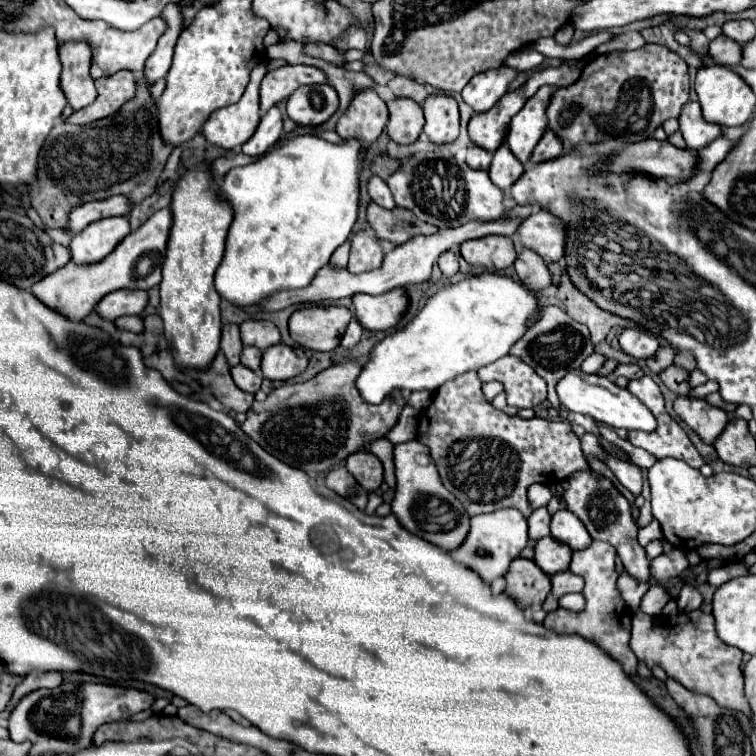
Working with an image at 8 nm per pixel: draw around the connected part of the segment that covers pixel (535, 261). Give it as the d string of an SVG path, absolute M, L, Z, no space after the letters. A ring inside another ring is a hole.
M522 249L514 261L514 269L518 273L518 277L532 287L534 291L542 291L548 285L552 285L550 281L550 273L548 267L544 265L542 257L536 255L532 249Z

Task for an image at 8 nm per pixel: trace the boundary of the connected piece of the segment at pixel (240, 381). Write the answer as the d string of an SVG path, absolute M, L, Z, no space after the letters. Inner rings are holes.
M236 365L230 369L232 373L232 379L234 383L242 389L242 391L248 391L248 393L256 393L260 389L260 383L262 383L262 375L244 367L244 365Z

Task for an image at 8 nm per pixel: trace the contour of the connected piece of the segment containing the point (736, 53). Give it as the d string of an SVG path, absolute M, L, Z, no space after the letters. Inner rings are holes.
M720 35L718 39L714 39L710 43L708 55L712 59L716 59L716 63L730 67L730 65L738 65L740 63L740 59L742 59L742 47L736 41L728 39L726 35Z

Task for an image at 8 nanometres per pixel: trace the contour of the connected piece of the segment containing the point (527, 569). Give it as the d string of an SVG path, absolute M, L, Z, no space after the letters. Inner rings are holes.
M518 557L510 563L506 577L506 593L512 595L522 609L528 609L534 603L544 603L552 583L550 575L540 571L532 559Z

